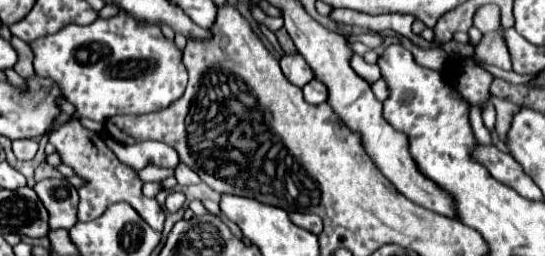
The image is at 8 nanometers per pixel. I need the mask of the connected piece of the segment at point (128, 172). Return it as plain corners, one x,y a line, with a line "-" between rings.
70,119
68,123
64,123
60,129
56,129
50,135
50,143
56,147
62,165
68,165
74,169
74,173
84,179
86,183
82,187
78,187
78,195
80,195
80,203
78,203
78,219
80,221
92,221
98,219
110,205
114,203
128,203
132,205
138,215
156,231
162,231
164,227
164,211
158,205
156,199
148,199
142,193
142,179
138,177
136,169
132,169
130,165
122,163
102,141
102,137
94,131
88,131
86,127
82,127
82,123
78,119

